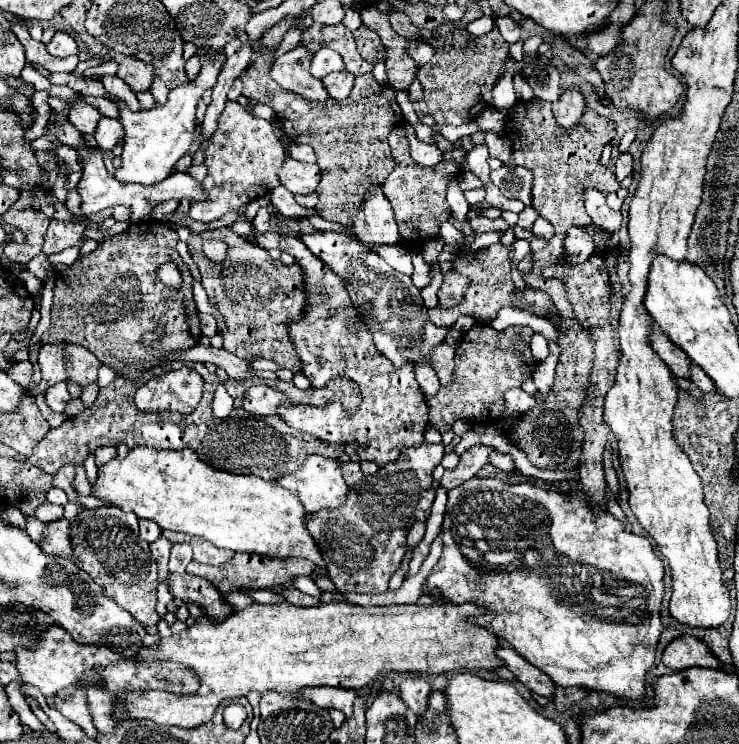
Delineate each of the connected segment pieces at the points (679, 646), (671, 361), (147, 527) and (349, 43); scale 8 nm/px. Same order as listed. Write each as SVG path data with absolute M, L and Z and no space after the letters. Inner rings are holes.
M679 636L675 638L663 652L663 664L673 672L689 668L689 666L707 666L707 668L721 668L721 662L711 652L711 648L695 638L695 636Z
M657 324L653 326L653 330L649 334L649 344L651 344L651 348L655 348L657 356L673 370L675 376L689 380L689 368L691 368L689 356L679 346L675 346L667 338L667 334L661 332L661 328Z
M139 520L139 528L141 528L141 538L145 542L155 542L161 536L161 528L149 520Z
M337 24L333 28L329 26L315 26L311 30L303 32L301 44L305 44L305 48L309 48L311 52L317 52L319 48L331 48L335 50L343 62L345 62L345 70L351 74L359 74L359 52L355 48L355 40L353 34L343 26ZM311 32L311 34L307 34ZM313 46L313 48L311 48Z

